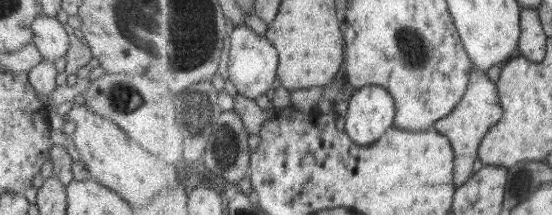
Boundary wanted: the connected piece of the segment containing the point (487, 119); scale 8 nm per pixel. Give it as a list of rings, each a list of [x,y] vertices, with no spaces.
[[[476,68],[472,86],[469,87],[468,94],[461,101],[460,107],[436,125],[436,130],[449,136],[449,139],[454,143],[457,156],[459,156],[455,160],[455,184],[457,184],[457,189],[468,184],[476,175],[477,168],[475,166],[477,166],[477,160],[481,159],[480,153],[485,138],[497,124],[501,123],[501,120],[504,120],[505,113],[498,82],[491,78],[489,70]]]

